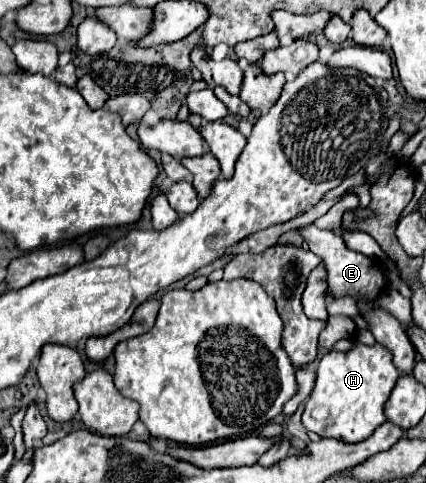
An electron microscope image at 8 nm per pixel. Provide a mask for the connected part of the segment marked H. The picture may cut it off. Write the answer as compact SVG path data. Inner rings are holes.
M355 345L353 349L341 353L341 351L329 351L317 367L317 383L315 389L309 397L309 401L305 403L305 411L303 411L303 425L307 431L315 431L319 437L331 437L331 439L343 439L347 443L357 443L367 439L379 425L385 423L385 415L383 415L383 405L389 399L395 383L397 383L399 371L391 361L391 353L381 347L381 345Z

